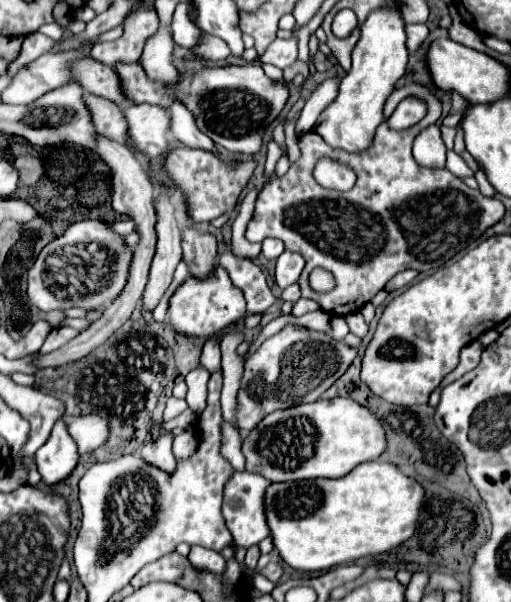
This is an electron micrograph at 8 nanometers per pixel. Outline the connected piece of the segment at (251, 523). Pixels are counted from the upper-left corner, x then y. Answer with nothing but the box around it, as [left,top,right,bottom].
[222,472,270,548]

